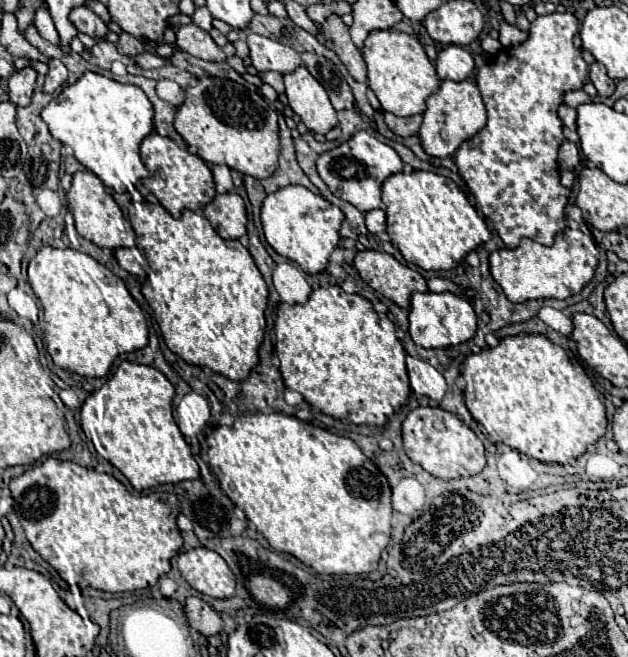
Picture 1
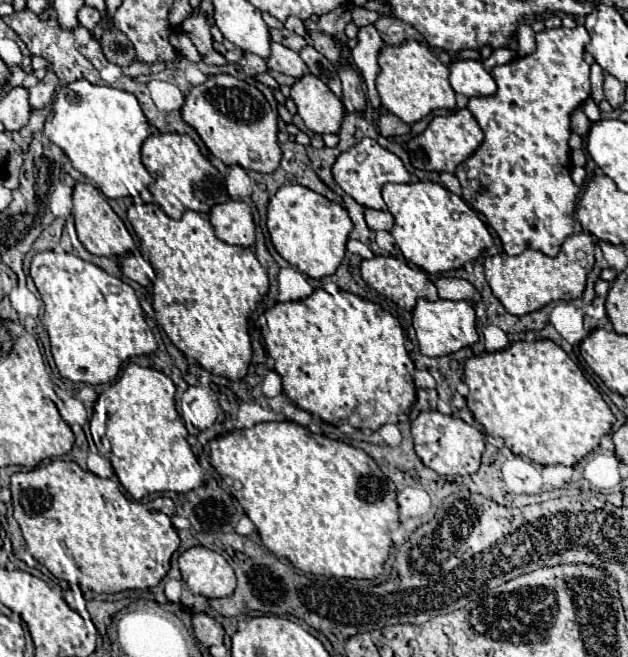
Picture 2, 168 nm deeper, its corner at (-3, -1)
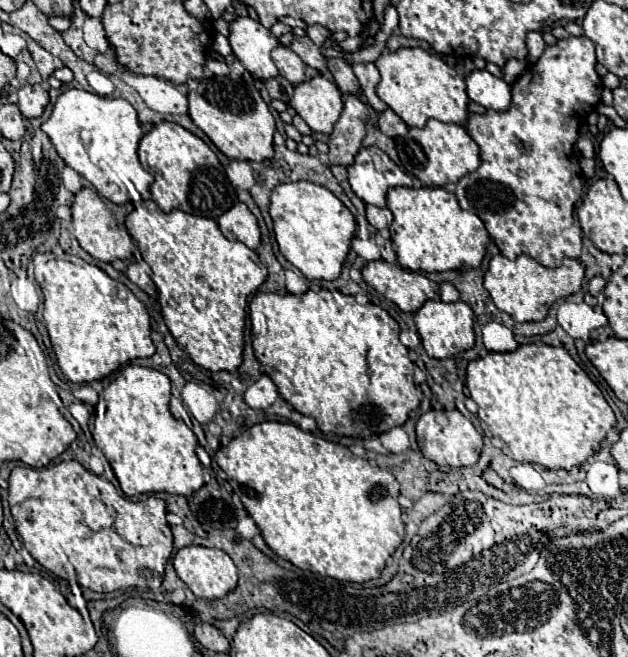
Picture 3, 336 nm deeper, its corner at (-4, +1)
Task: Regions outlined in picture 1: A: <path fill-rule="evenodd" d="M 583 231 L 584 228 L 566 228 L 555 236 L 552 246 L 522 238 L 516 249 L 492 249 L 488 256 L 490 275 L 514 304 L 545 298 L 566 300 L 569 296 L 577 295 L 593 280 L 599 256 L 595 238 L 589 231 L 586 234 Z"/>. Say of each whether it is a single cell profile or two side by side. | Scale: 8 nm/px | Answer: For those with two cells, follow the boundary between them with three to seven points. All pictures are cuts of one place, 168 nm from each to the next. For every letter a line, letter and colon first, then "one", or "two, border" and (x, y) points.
A: one

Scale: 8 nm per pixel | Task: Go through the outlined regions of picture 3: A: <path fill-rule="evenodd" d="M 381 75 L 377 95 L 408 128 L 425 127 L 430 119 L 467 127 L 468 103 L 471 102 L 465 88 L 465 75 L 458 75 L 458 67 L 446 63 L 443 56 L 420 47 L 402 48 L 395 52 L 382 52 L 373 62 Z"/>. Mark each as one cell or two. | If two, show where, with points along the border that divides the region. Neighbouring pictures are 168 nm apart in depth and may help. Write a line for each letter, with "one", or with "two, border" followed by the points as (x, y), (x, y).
A: one

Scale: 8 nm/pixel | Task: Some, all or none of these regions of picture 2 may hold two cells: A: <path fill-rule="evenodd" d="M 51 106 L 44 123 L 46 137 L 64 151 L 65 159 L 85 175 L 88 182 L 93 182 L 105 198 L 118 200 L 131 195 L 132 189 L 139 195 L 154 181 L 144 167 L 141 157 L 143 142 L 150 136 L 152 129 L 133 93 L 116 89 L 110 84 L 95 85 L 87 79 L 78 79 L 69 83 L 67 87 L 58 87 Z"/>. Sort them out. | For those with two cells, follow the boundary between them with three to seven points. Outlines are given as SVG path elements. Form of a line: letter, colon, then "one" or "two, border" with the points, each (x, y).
A: one

